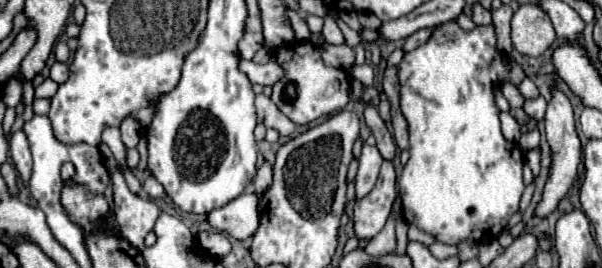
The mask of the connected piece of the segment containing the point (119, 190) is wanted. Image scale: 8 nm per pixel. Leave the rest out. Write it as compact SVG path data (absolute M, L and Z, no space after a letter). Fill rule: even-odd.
M101 143L99 150L103 154L103 164L107 164L107 168L111 172L111 180L113 180L113 188L115 188L113 214L117 218L119 232L137 250L145 250L143 240L153 230L155 220L157 220L161 210L153 200L145 200L145 198L131 194L125 180L123 180L123 174L117 172L117 160L113 158L108 146Z

